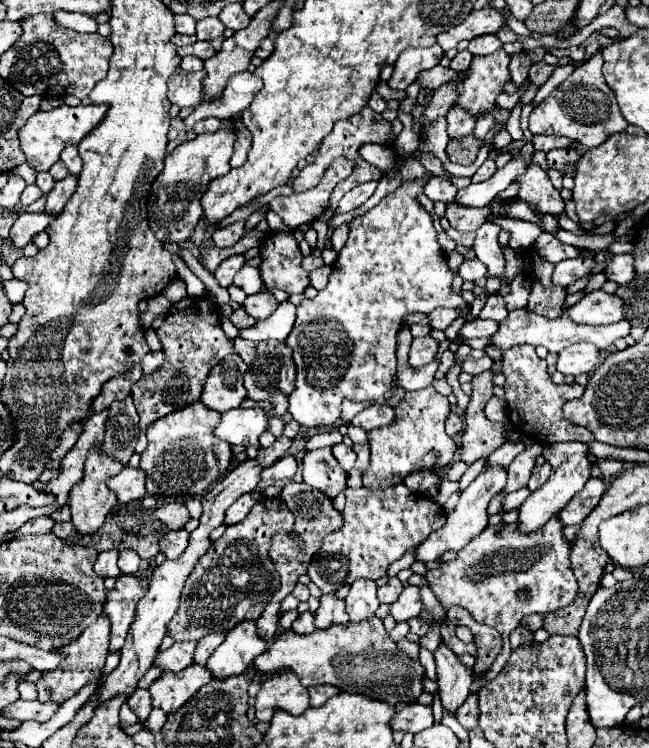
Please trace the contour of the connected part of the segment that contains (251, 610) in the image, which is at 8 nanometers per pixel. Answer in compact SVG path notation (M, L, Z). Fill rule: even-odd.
M262 498L252 506L252 510L248 512L248 516L242 522L228 526L224 530L222 538L216 540L208 548L208 552L196 562L194 570L190 572L188 580L184 582L184 590L180 594L180 606L178 606L174 618L166 624L166 634L172 636L176 642L188 642L188 640L198 642L200 638L214 634L214 632L226 634L228 630L232 630L236 624L240 624L244 620L258 620L262 616L264 608L270 604L272 594L280 588L280 576L274 570L274 564L270 562L270 556L268 556L270 538L278 530L292 530L292 524L294 524L294 516L288 510L288 506L284 504L284 500Z

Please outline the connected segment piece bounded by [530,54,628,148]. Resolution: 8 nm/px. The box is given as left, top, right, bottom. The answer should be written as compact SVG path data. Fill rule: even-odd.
M594 54L586 64L576 68L562 84L558 84L556 90L530 114L530 132L566 136L584 148L596 148L612 134L622 132L628 122L618 110L614 92L604 82L602 64L602 54Z

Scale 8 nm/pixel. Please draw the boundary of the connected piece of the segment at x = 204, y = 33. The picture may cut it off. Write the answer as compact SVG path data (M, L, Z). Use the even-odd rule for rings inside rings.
M204 18L196 26L198 40L216 40L224 32L224 24L218 18Z

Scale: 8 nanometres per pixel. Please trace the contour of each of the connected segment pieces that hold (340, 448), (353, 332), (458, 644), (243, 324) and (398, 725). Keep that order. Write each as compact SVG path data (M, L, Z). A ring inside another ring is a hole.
M336 444L336 446L332 446L332 452L334 452L334 456L336 456L336 460L340 462L340 466L346 470L346 472L350 472L352 468L354 468L354 462L356 462L356 452L352 450L352 448L348 448L346 444Z
M428 178L404 182L396 192L382 198L378 206L356 216L348 224L348 240L332 266L328 286L314 300L304 298L298 304L296 324L286 338L296 364L296 390L288 398L288 412L302 428L336 424L340 420L342 400L366 402L384 396L396 374L396 334L404 314L430 314L438 306L458 308L464 304L462 296L452 292L454 274L436 240L432 216L414 200L414 196L422 194L426 182Z
M444 620L444 624L442 624L442 640L444 640L444 644L446 644L448 648L452 648L458 656L462 656L464 652L476 656L476 646L474 646L474 644L464 644L464 642L456 636L454 630L456 630L456 626L454 626L450 620Z
M244 308L234 310L234 312L232 312L232 316L230 316L230 320L232 320L232 324L234 324L236 328L250 328L250 326L256 322L252 316L248 316L248 314L246 314L246 310L244 310Z
M410 704L410 706L404 706L400 708L394 718L390 720L390 728L396 732L396 730L402 730L402 732L422 732L426 728L430 728L434 724L434 718L432 718L432 708L428 706L422 706L422 704Z

